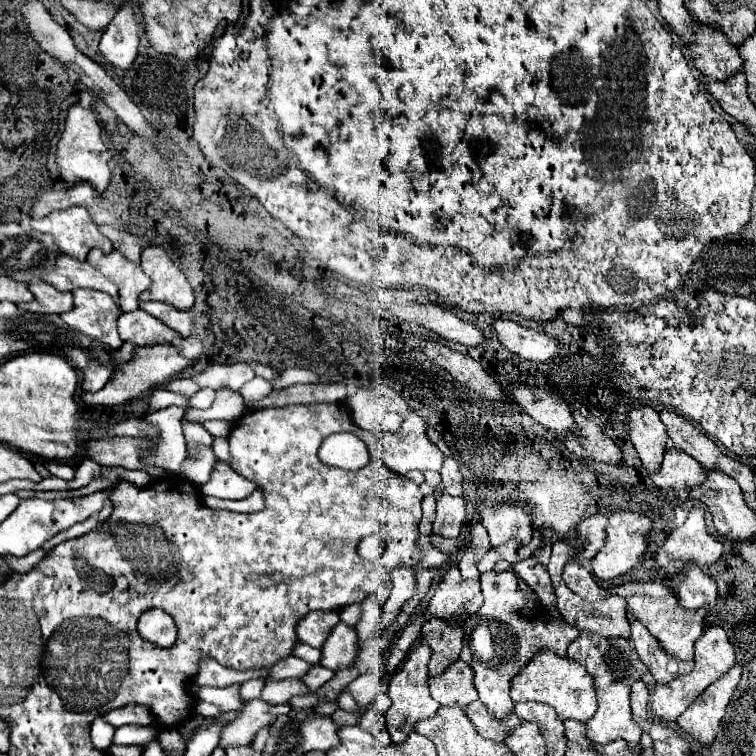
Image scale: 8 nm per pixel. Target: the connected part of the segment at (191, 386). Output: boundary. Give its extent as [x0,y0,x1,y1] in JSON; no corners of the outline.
[166,378,198,396]

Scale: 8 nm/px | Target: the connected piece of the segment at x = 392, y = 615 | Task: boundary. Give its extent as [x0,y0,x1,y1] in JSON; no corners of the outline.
[378,568,416,632]

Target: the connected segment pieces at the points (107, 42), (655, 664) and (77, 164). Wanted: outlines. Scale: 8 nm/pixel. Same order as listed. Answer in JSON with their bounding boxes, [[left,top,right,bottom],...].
[[100,2,140,68],[630,622,694,684],[56,104,110,194]]

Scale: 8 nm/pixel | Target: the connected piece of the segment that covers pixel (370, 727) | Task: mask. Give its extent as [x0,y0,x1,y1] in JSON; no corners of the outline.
[358,694,392,747]

